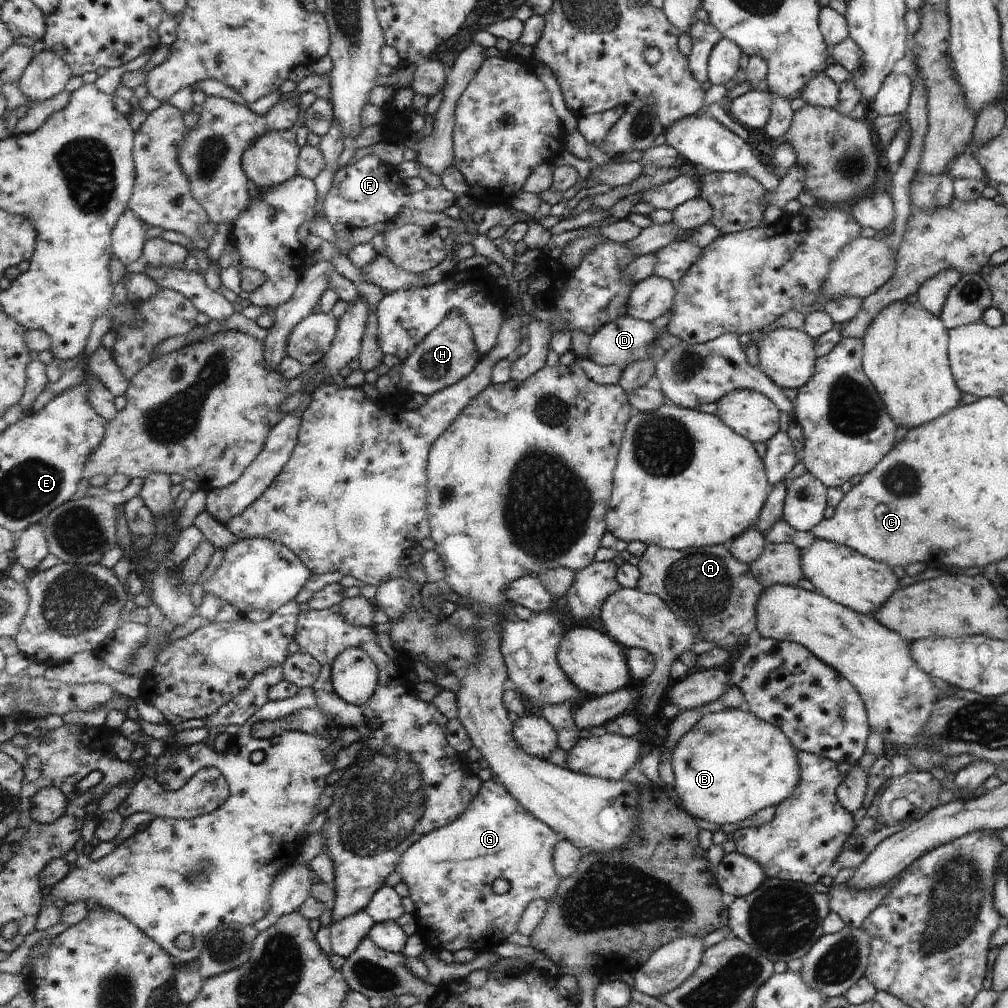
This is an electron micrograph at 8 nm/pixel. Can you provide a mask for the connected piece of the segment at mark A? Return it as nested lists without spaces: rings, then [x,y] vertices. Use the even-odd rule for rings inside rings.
[[[648,545],[638,562],[641,592],[661,597],[681,620],[697,628],[699,642],[711,641],[731,653],[743,648],[755,633],[755,610],[762,586],[748,565],[732,556],[723,545],[687,547],[683,550]]]

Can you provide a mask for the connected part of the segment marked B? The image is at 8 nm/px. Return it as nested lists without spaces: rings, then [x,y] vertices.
[[[744,707],[705,714],[693,724],[691,732],[685,734],[672,751],[674,799],[691,816],[719,826],[749,818],[761,808],[775,806],[793,794],[799,780],[797,751],[775,726],[759,720]]]

